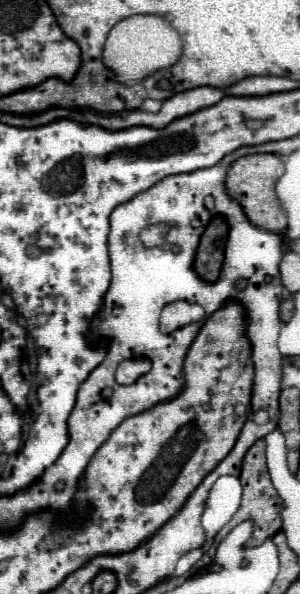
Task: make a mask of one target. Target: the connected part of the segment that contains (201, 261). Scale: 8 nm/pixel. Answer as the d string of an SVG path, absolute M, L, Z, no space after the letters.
M214 216L202 234L200 248L196 254L196 272L200 278L208 282L218 280L226 240L228 240L228 222L224 220L224 216Z

